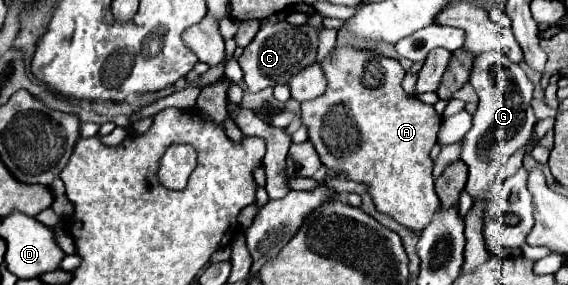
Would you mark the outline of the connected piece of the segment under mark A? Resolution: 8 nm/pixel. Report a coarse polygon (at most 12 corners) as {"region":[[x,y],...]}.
{"region":[[345,46],[301,124],[329,174],[415,232],[441,116],[393,58]]}

